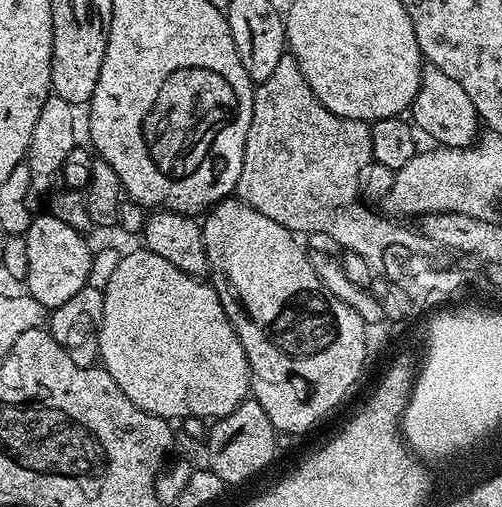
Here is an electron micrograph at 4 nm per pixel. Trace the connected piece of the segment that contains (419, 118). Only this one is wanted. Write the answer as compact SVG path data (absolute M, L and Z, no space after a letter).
M427 64L423 69L409 116L422 135L424 132L425 135L432 136L436 145L445 148L470 148L481 132L479 115L473 102L469 102L469 94L465 94L461 82L457 82L457 78L449 78L445 70L437 70L437 66L432 64Z

